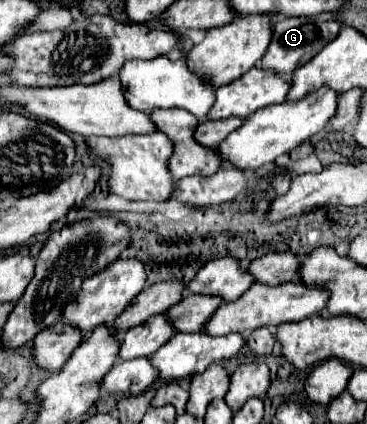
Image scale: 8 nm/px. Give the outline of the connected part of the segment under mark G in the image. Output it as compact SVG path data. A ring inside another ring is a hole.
M275 17L275 25L273 25L273 41L261 61L261 65L265 69L273 69L277 71L283 79L289 81L289 77L293 77L293 71L301 65L305 65L307 61L311 61L317 51L321 51L329 41L333 41L333 37L337 37L337 33L341 31L341 23L337 23L333 17Z

